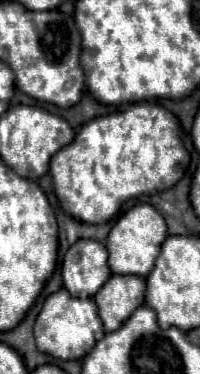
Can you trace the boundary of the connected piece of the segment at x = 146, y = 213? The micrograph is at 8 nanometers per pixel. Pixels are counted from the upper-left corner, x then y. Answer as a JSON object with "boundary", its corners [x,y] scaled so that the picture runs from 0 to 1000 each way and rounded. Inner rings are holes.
{"boundary":[[[675,545],[655,551],[545,615],[535,631],[535,674],[545,674],[545,717],[565,733],[685,733],[735,738],[745,717],[765,717],[765,695],[805,663],[805,642],[835,631],[835,604],[815,578],[755,545]]]}

